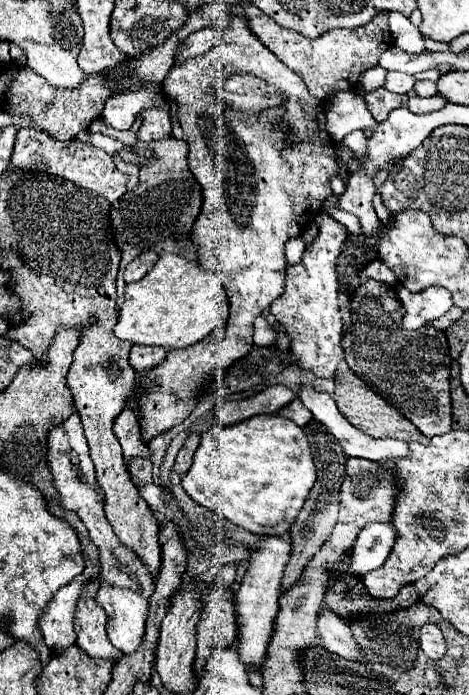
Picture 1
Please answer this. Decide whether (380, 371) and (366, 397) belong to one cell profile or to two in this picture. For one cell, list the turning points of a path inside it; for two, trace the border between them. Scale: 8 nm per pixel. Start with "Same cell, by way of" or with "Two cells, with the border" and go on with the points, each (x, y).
Two cells, with the border (345, 360), (357, 377), (360, 377), (367, 385), (370, 385), (371, 389), (374, 389), (375, 393), (383, 397), (387, 403), (399, 409), (414, 425)

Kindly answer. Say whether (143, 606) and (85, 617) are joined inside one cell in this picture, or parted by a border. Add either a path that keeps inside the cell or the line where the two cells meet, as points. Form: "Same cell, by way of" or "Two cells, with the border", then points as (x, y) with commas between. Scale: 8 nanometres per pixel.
Two cells, with the border (101, 581), (100, 589), (97, 591), (94, 600), (107, 614), (106, 630), (111, 643), (120, 652), (123, 652), (124, 655)

